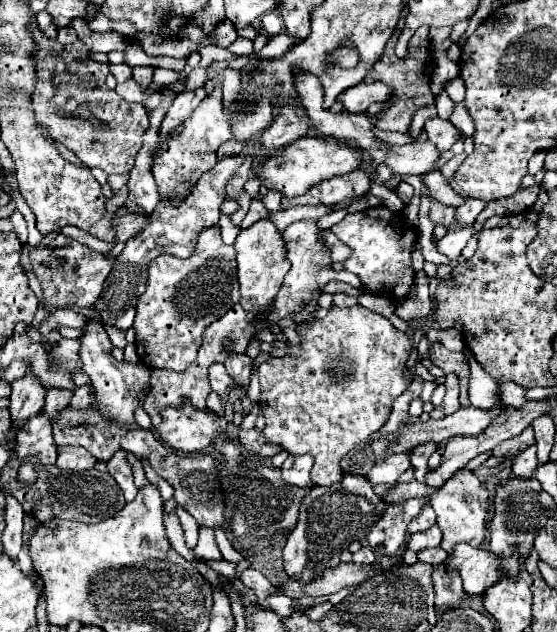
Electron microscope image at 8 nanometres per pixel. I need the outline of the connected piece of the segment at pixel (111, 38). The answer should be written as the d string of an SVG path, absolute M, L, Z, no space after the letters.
M76 18L70 26L78 32L78 38L88 46L90 52L112 52L112 50L124 50L126 38L118 32L92 32L88 22L84 18Z

